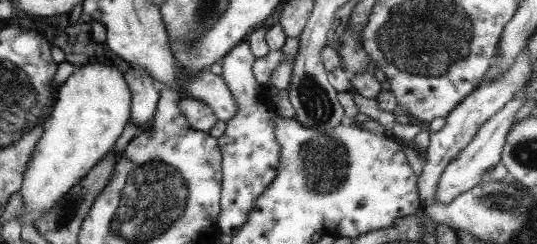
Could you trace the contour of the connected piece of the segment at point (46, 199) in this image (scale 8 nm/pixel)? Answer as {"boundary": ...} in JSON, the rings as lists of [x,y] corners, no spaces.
{"boundary":[[[94,62],[74,69],[57,88],[50,113],[42,123],[42,136],[24,169],[22,184],[17,192],[24,203],[23,218],[32,223],[104,155],[111,152],[130,119],[130,104],[128,84],[116,67]]]}

